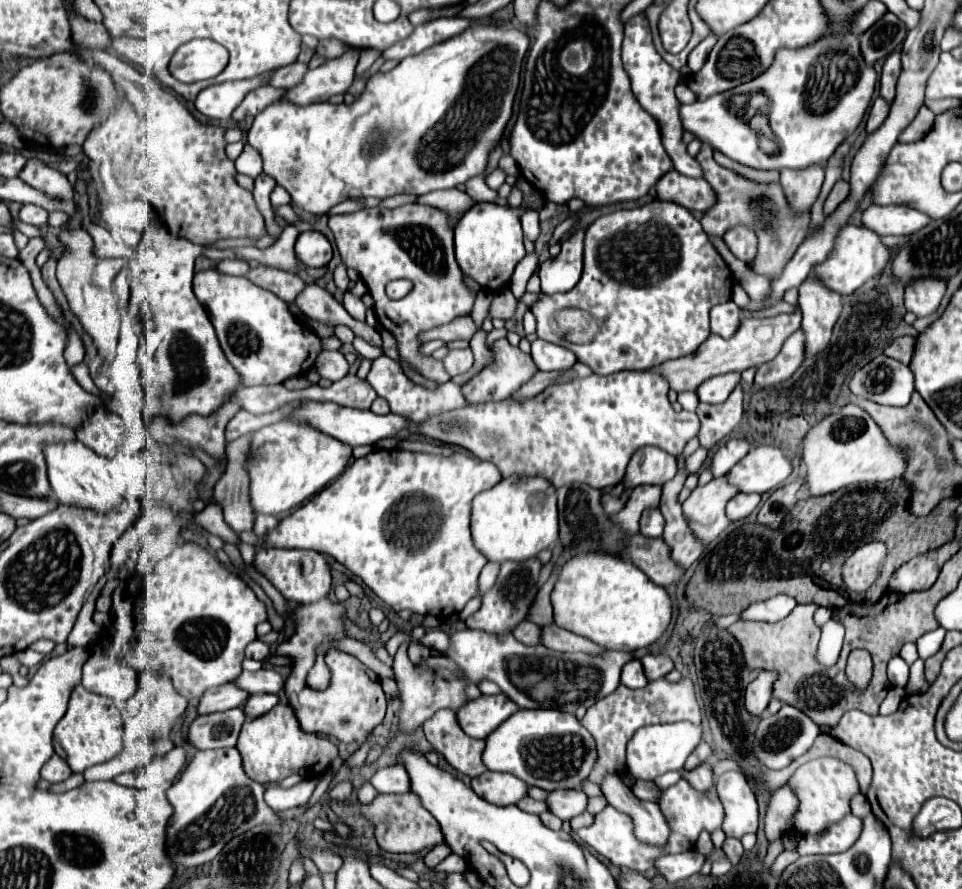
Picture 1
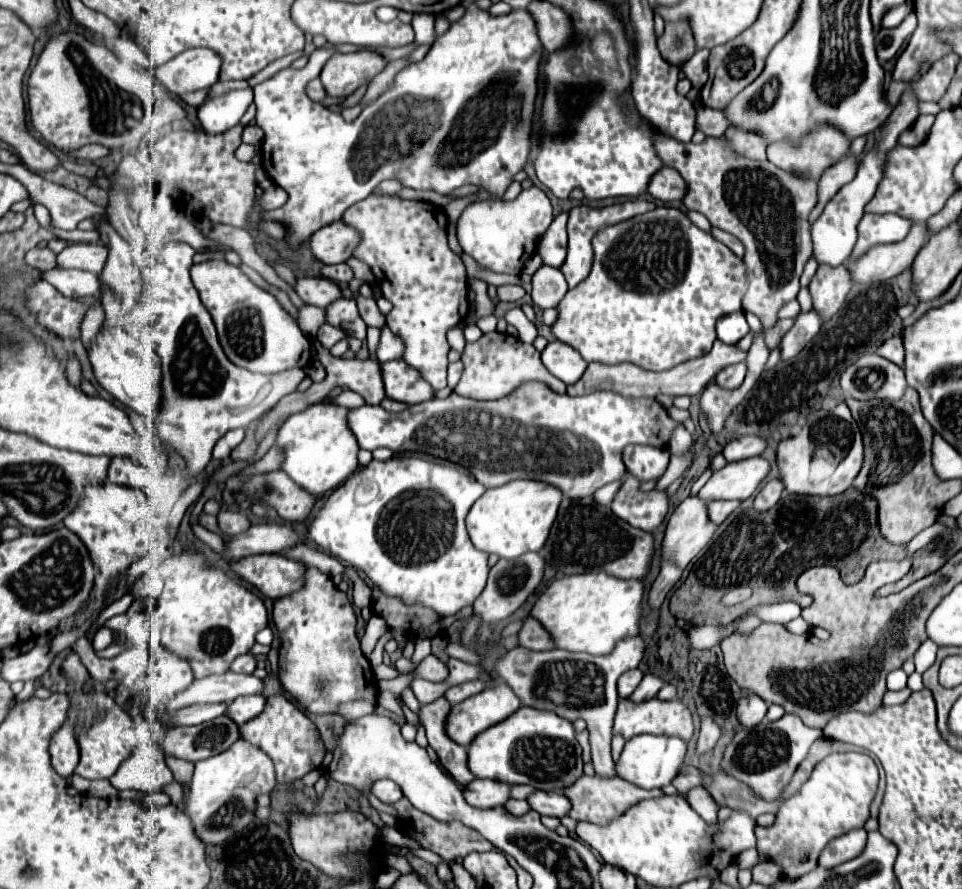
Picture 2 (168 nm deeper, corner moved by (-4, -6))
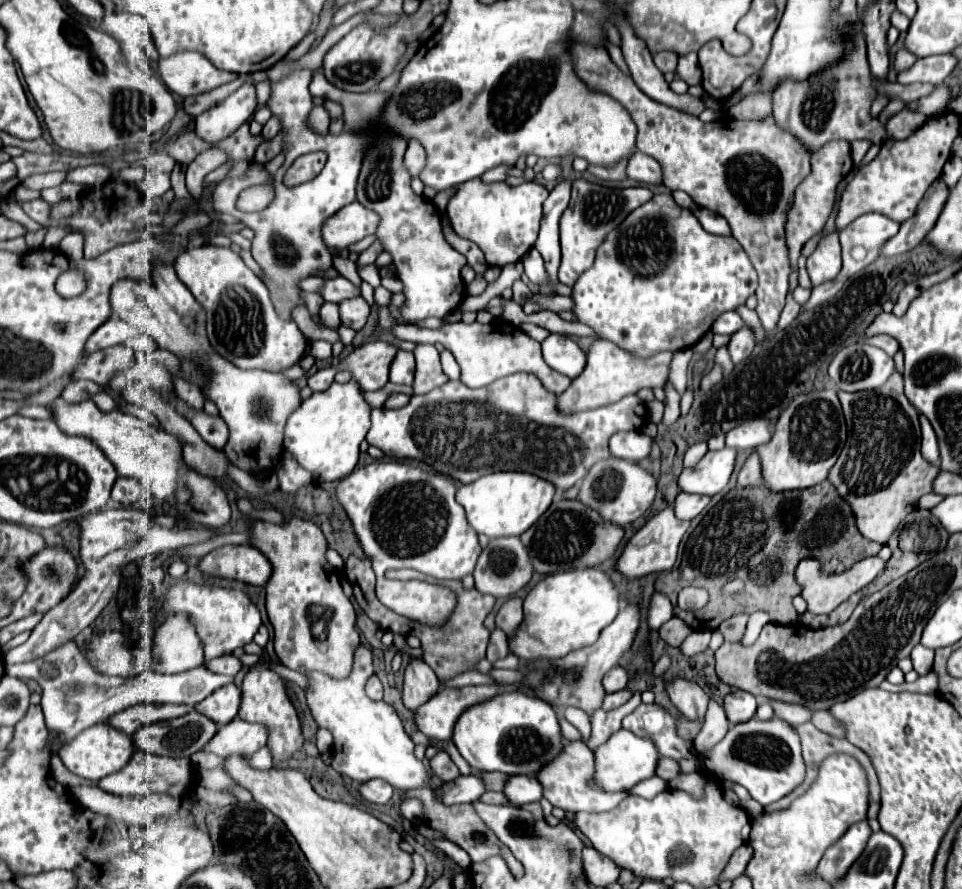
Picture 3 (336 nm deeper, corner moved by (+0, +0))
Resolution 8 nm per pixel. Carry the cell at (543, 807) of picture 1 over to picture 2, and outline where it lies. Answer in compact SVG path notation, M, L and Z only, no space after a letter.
M508 800L508 802L504 804L504 808L506 808L508 812L512 812L514 816L522 816L524 812L530 810L530 806L528 806L526 800Z

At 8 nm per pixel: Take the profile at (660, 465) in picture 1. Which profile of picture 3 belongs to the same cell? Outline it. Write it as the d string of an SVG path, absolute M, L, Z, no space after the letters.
M638 430L618 432L610 438L610 452L612 456L628 462L642 462L652 452L652 438Z

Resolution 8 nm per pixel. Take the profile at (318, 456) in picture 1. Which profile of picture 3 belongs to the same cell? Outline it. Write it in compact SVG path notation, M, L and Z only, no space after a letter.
M350 380L348 384L334 382L324 392L314 392L302 402L298 410L286 422L284 428L284 450L312 474L314 484L332 482L348 476L360 456L360 444L370 428L370 406L362 398L360 386Z

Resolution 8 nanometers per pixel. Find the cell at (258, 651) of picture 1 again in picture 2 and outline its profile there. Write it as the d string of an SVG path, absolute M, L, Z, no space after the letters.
M244 654L244 656L238 656L234 662L232 662L232 672L242 672L242 674L252 674L256 670L256 660L252 654Z

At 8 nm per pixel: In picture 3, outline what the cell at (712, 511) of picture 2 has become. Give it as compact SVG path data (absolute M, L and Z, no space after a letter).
M680 492L676 498L676 504L674 504L674 512L680 520L692 520L692 518L696 518L696 514L700 514L708 506L710 500L712 500L710 496Z

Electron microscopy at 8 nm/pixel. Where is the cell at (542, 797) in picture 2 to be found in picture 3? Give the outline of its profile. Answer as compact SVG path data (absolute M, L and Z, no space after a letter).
M510 776L504 794L508 794L508 800L512 800L514 806L524 806L540 802L542 786L536 776Z

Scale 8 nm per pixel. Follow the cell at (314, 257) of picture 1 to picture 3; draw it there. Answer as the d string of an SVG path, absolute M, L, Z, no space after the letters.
M352 202L322 224L322 240L330 250L342 252L360 242L364 236L374 234L376 224L378 216L372 210Z

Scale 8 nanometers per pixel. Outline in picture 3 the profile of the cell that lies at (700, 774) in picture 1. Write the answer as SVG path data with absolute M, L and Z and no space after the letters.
M660 758L660 764L656 768L656 776L664 778L666 782L670 782L670 780L674 780L680 774L682 774L682 770L680 770L680 764L676 760L672 760L672 758Z

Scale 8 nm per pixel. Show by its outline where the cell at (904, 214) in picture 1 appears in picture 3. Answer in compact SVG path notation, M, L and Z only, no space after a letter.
M878 212L864 214L850 222L840 232L844 262L840 278L850 278L852 274L864 270L870 262L874 262L878 258L880 246L898 232L898 226L898 222Z

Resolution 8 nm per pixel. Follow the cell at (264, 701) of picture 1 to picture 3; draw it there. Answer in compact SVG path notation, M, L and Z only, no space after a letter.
M228 684L222 690L216 690L212 696L208 696L204 702L196 704L196 710L202 714L208 714L218 726L224 726L226 722L234 720L242 702L242 690L236 684Z

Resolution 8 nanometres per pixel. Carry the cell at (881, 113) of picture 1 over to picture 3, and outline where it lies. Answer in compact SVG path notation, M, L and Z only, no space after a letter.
M898 50L896 52L896 58L894 58L894 70L896 70L896 74L908 70L914 62L916 62L916 56L914 54L910 54L906 50Z

